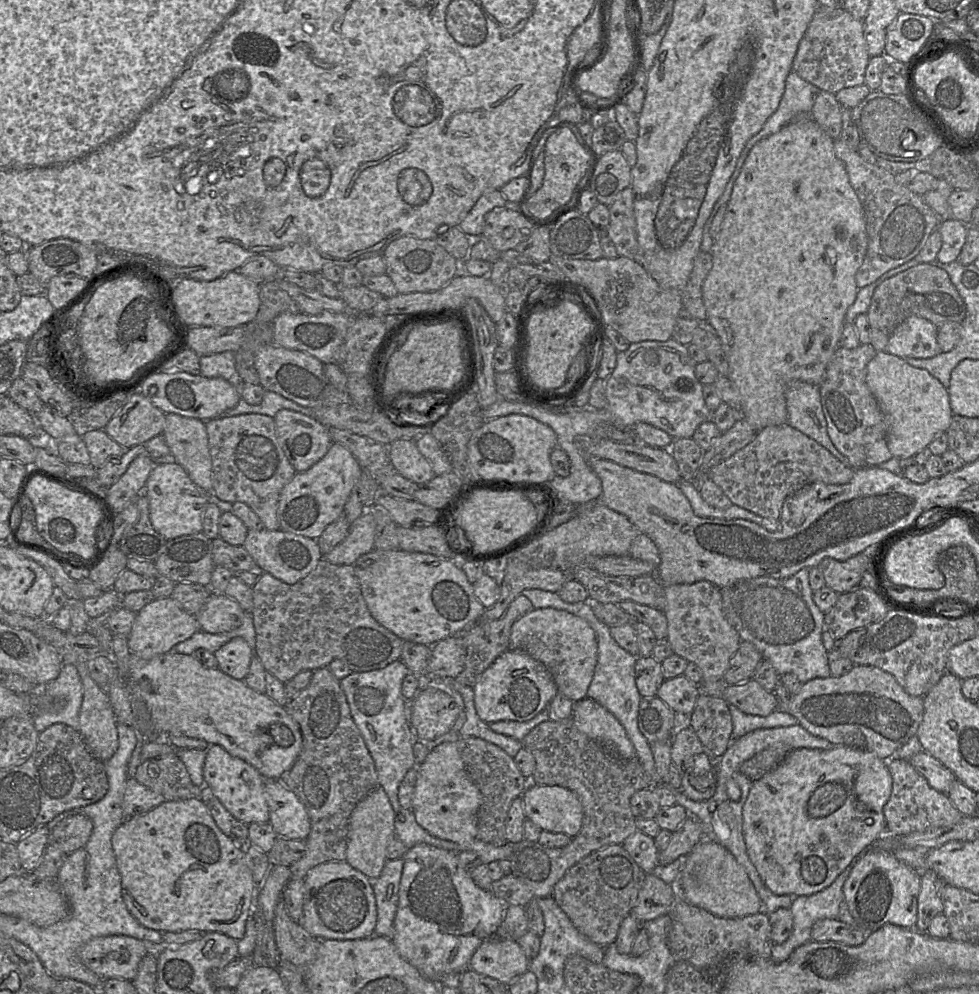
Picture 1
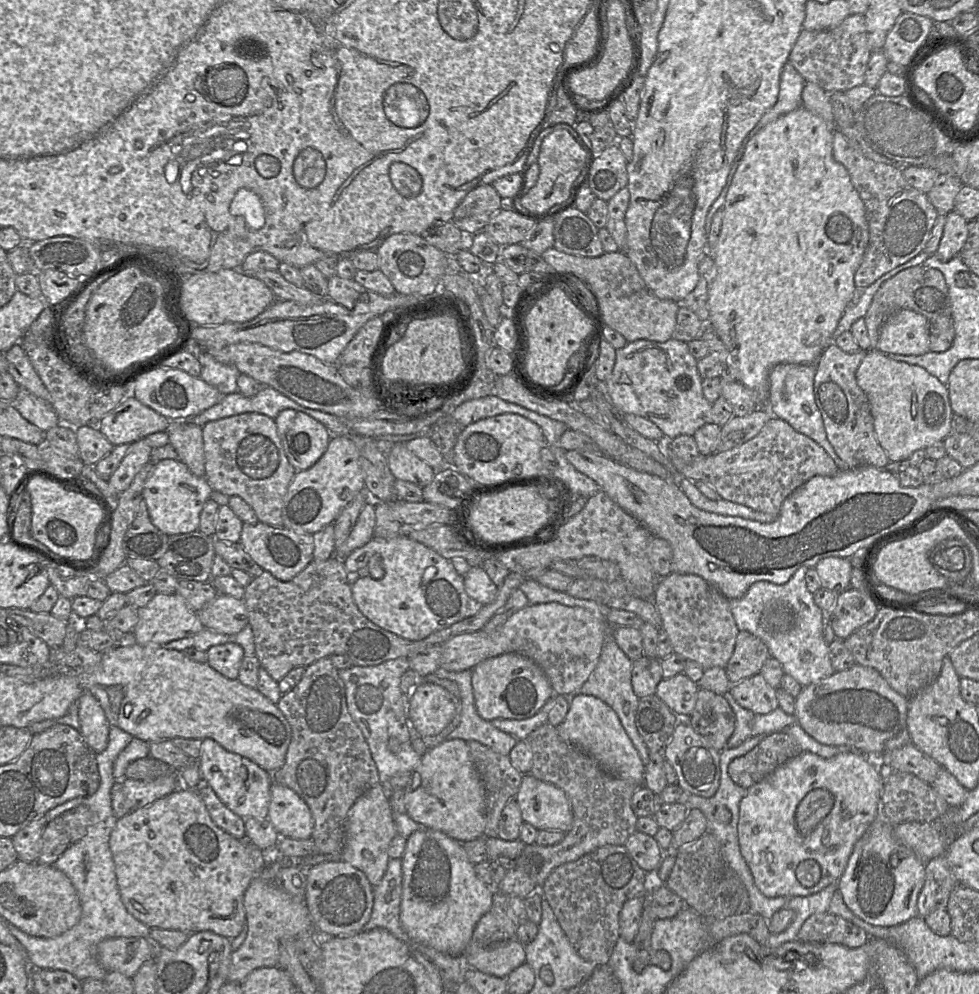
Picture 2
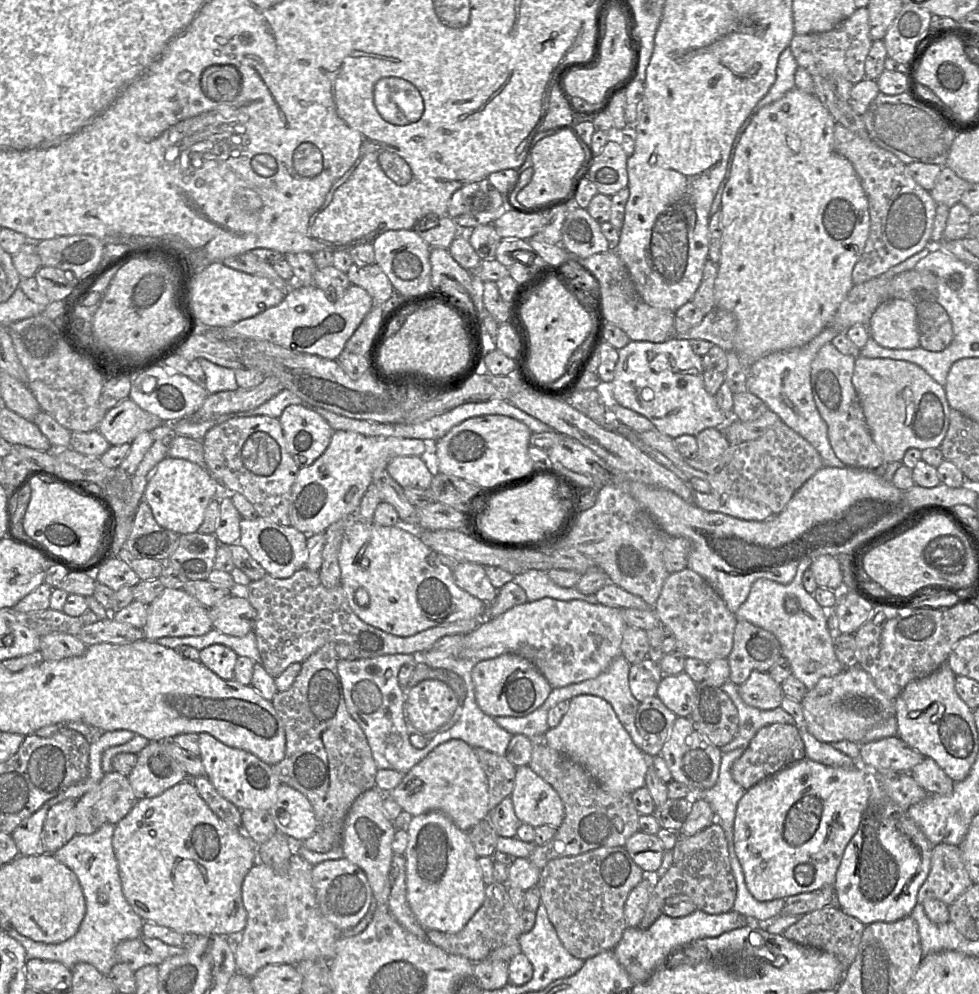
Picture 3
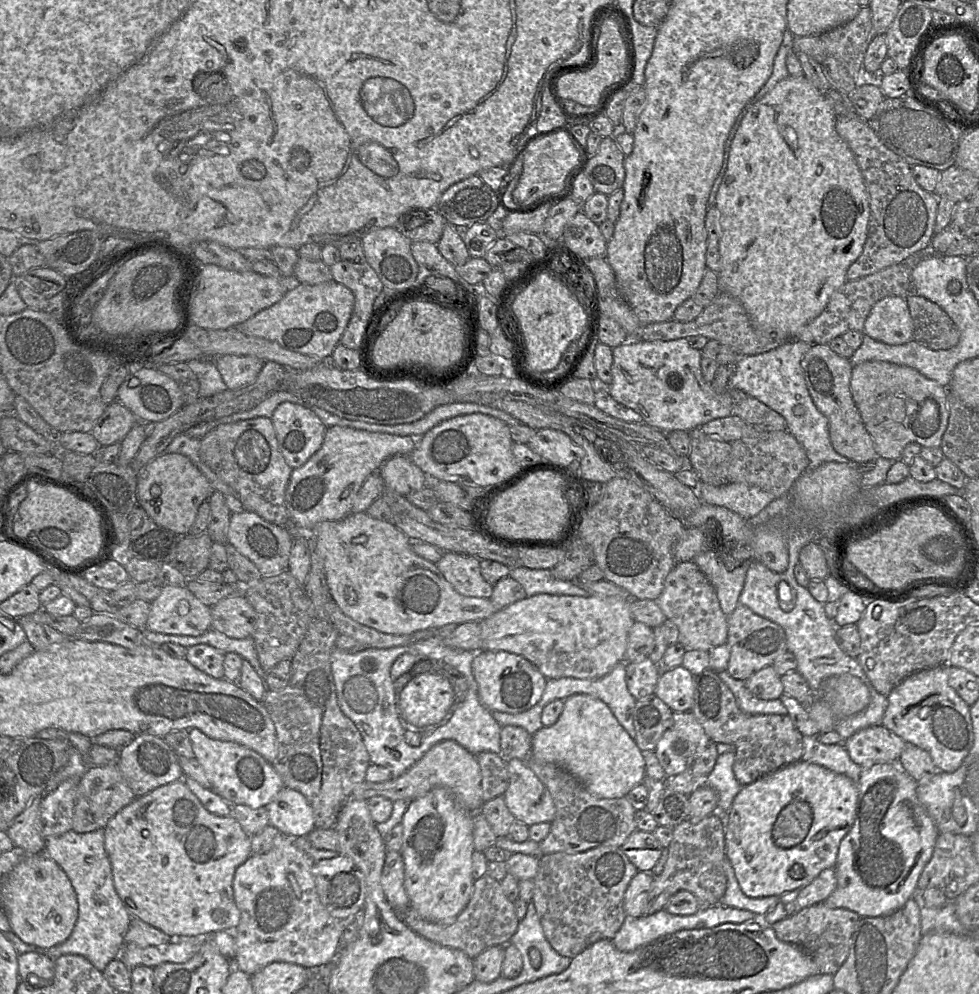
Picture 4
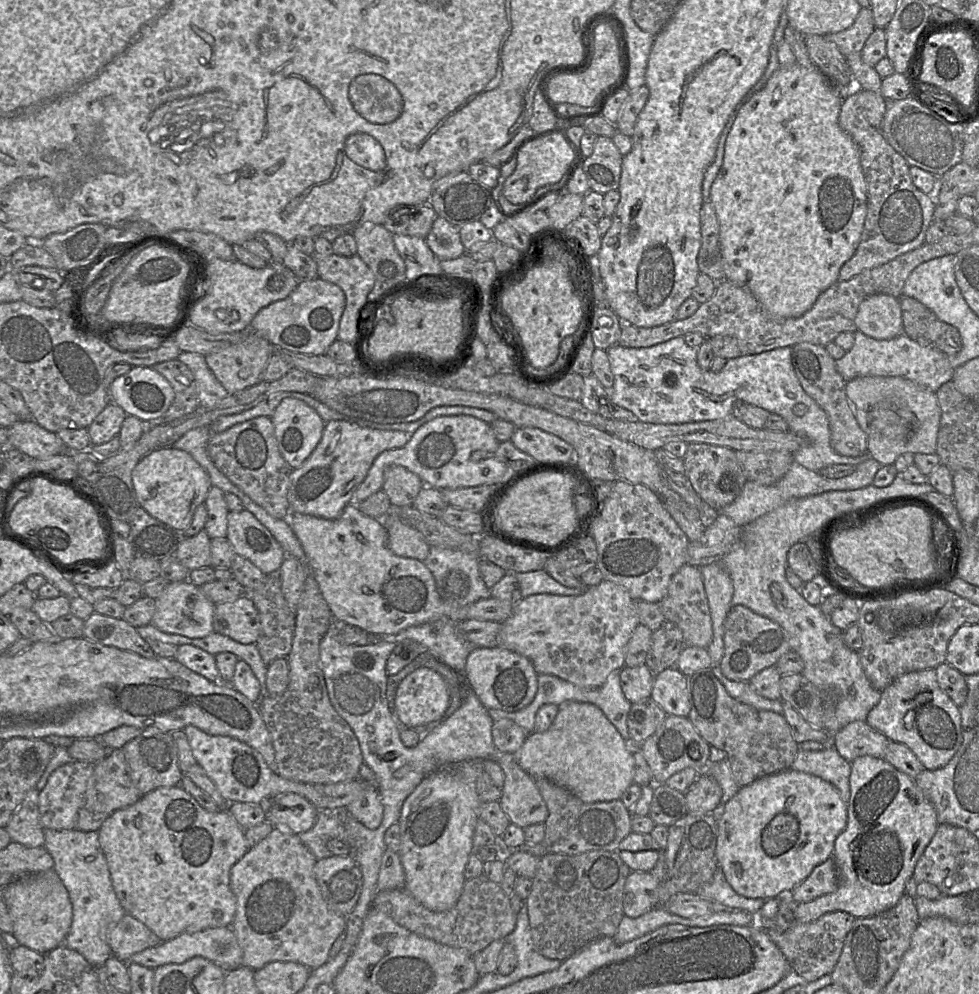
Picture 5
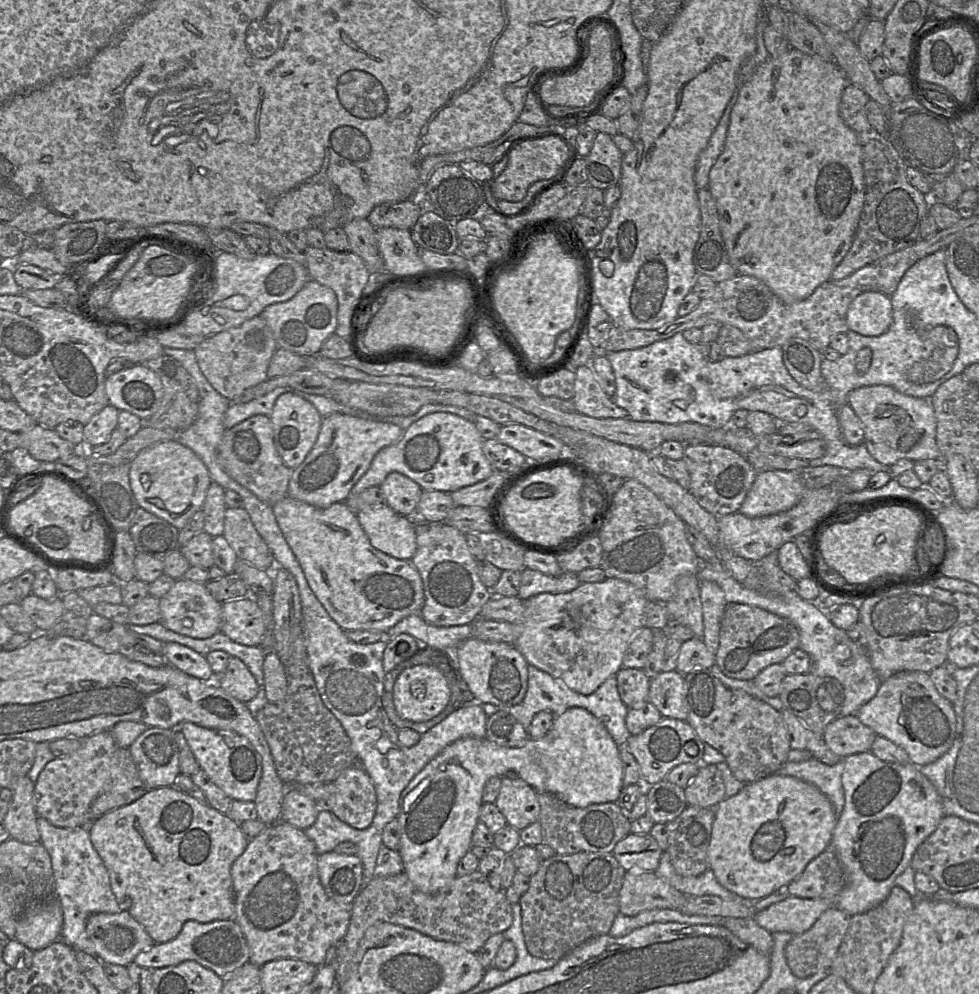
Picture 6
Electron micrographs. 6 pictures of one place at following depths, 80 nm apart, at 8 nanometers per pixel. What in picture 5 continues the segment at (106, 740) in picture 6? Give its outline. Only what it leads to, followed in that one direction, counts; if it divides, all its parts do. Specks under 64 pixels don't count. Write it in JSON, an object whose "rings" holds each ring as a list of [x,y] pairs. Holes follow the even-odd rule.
{"rings":[[[71,761],[55,769],[39,792],[39,814],[43,829],[76,829],[78,811],[84,804],[88,782],[96,763]]]}

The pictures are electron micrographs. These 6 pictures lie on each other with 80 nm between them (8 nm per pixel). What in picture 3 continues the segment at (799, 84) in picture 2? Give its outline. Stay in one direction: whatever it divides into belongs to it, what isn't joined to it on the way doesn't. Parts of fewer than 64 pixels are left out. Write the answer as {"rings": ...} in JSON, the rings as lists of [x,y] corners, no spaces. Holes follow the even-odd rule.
{"rings":[[[790,46],[786,47],[780,54],[777,67],[776,79],[767,94],[761,98],[753,109],[753,114],[760,108],[780,99],[788,91],[795,88],[795,72],[798,64]]]}

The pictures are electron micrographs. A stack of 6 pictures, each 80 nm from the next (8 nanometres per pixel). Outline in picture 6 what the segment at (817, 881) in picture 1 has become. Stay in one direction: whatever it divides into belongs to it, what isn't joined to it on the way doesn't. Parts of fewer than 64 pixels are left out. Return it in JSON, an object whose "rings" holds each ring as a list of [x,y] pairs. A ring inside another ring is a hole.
{"rings":[[[780,774],[745,783],[737,794],[723,799],[715,807],[714,815],[707,850],[709,869],[723,887],[750,900],[759,900],[784,890],[813,858],[831,846],[838,821],[830,800],[815,785]]]}

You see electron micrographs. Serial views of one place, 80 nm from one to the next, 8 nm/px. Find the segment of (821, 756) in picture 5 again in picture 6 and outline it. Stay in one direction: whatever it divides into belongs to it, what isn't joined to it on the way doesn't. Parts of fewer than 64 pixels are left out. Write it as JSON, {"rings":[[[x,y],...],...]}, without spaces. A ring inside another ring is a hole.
{"rings":[[[791,749],[787,756],[788,762],[785,762],[774,774],[796,777],[815,785],[830,800],[834,811],[839,816],[845,804],[842,785],[843,760],[829,766],[811,756],[807,750]]]}

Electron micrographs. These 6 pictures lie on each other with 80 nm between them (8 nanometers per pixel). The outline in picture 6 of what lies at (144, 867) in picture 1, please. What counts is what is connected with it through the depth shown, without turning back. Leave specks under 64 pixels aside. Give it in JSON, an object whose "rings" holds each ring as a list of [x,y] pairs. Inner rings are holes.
{"rings":[[[174,786],[160,787],[149,790],[142,797],[128,805],[105,813],[91,822],[87,827],[90,840],[108,870],[110,887],[115,898],[122,908],[127,910],[129,914],[143,926],[155,943],[166,943],[176,938],[186,921],[196,921],[205,924],[234,918],[235,902],[231,866],[245,851],[249,841],[243,835],[240,829],[240,823],[234,821],[229,815],[220,813],[207,803],[199,802],[197,799],[185,794]]]}

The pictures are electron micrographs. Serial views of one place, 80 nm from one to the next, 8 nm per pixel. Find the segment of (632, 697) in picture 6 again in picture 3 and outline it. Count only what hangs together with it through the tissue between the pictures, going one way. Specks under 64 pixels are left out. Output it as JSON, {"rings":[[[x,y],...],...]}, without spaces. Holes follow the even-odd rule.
{"rings":[[[648,657],[641,662],[631,664],[628,681],[634,698],[642,702],[647,697],[654,696],[662,676],[659,662],[656,663]]]}

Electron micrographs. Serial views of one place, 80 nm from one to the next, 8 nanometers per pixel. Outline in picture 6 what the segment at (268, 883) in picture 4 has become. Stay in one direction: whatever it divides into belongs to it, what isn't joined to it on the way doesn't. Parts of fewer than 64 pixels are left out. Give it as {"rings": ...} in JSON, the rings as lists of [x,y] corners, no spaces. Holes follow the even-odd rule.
{"rings":[[[276,822],[250,840],[245,851],[233,862],[235,914],[249,948],[249,962],[261,967],[278,959],[298,959],[316,967],[323,965],[328,949],[339,944],[350,919],[349,907],[328,896],[318,874],[318,854],[314,843],[299,829],[286,822]]]}

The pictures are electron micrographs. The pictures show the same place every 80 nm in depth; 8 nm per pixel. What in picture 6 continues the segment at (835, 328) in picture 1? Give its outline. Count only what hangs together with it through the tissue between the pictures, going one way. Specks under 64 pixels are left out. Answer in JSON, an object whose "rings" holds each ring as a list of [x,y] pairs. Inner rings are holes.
{"rings":[[[790,48],[787,53],[779,57],[772,57],[769,55],[769,58],[755,69],[749,79],[739,85],[738,98],[730,113],[723,151],[709,171],[708,190],[716,202],[719,215],[720,231],[731,265],[734,267],[737,274],[754,276],[763,281],[772,290],[772,292],[785,303],[793,303],[807,298],[819,285],[830,279],[835,267],[842,261],[851,248],[856,230],[858,228],[865,198],[865,178],[862,166],[862,148],[858,142],[857,135],[845,124],[839,113],[839,104],[842,93],[849,83],[850,82],[848,81],[847,77],[836,63],[825,61],[818,56],[805,54],[796,48]]]}

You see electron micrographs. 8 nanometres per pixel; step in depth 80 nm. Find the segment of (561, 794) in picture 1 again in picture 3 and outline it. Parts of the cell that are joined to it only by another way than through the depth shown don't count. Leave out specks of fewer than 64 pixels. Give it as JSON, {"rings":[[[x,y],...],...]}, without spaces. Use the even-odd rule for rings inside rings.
{"rings":[[[528,765],[516,767],[510,798],[521,823],[533,828],[543,825],[558,828],[563,821],[564,806],[558,793]]]}

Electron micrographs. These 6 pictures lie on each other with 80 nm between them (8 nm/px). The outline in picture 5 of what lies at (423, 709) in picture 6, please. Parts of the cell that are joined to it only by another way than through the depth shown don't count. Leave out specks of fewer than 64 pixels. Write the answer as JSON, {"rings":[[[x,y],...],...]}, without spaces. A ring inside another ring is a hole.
{"rings":[[[418,668],[399,684],[395,709],[400,722],[407,726],[425,725],[441,718],[450,703],[442,676],[429,668]]]}

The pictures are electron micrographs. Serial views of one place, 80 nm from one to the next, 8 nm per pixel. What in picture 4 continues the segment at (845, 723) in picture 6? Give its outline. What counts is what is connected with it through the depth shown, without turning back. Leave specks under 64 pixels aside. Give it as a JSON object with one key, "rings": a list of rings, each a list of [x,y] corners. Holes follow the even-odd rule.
{"rings":[[[881,725],[864,728],[843,742],[850,759],[862,768],[868,768],[874,764],[898,764],[905,745],[906,742],[903,739]]]}

